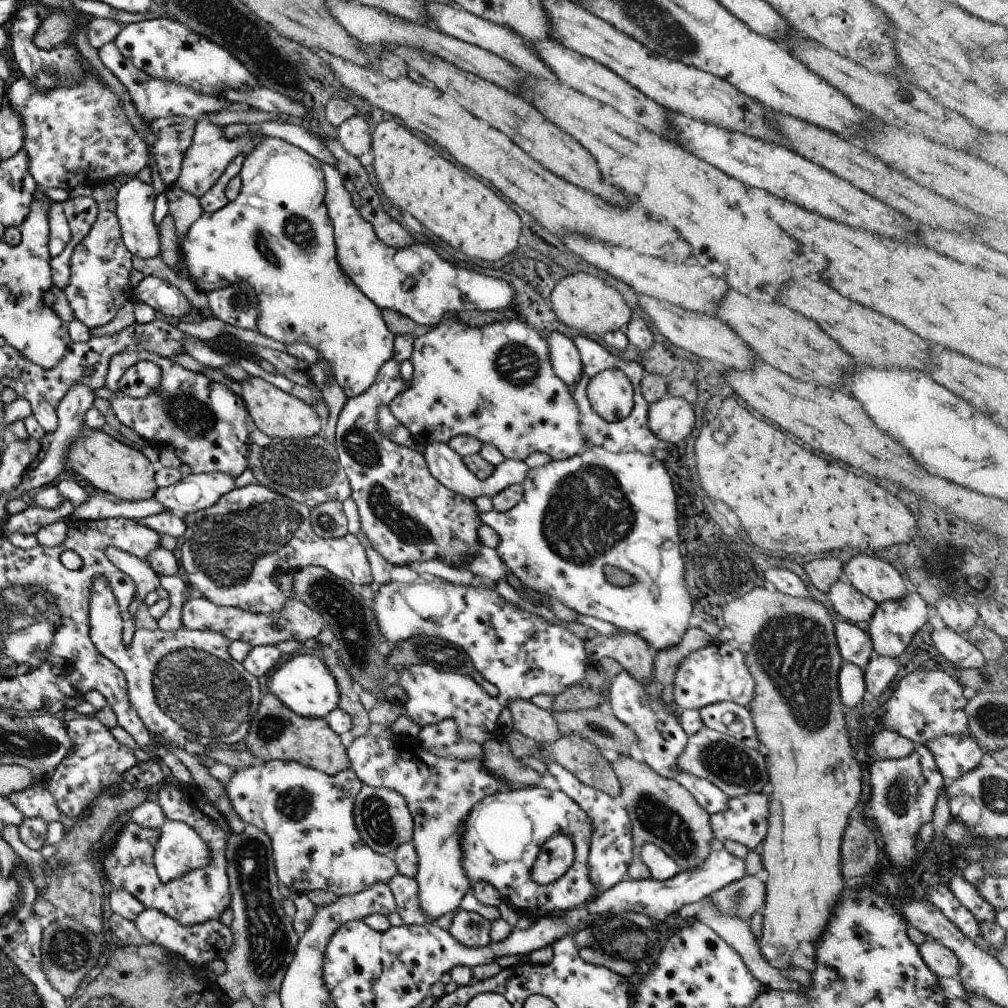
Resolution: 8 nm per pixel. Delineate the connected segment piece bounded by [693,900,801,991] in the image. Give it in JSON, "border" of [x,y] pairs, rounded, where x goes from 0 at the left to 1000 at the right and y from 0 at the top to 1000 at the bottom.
{"border":[[[702,893],[699,898],[696,899],[695,903],[689,908],[688,913],[695,914],[700,917],[707,925],[713,928],[731,946],[735,949],[737,956],[743,966],[754,974],[754,976],[759,981],[767,981],[772,983],[790,983],[794,981],[795,978],[790,974],[784,973],[779,970],[770,960],[763,958],[761,954],[753,944],[751,933],[744,924],[744,918],[737,915],[734,911],[724,910],[714,906],[707,898],[705,898]]]}

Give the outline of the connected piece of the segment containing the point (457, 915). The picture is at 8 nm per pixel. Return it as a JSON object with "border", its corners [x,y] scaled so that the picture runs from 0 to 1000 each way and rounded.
{"border":[[[456,901],[450,905],[443,925],[454,936],[460,937],[462,939],[475,940],[486,936],[485,922],[486,915],[476,907]]]}

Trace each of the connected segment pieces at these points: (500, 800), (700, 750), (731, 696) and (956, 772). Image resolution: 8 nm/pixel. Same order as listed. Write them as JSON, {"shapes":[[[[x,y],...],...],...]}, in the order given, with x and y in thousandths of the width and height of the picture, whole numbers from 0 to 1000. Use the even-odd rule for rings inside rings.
{"shapes":[[[[529,779],[503,782],[483,789],[465,805],[456,833],[458,858],[464,869],[465,882],[473,874],[481,874],[491,880],[499,894],[516,905],[561,905],[582,896],[591,887],[583,862],[583,841],[587,825],[584,811],[569,794],[556,784],[544,784]],[[551,827],[563,828],[566,832],[568,854],[555,871],[542,878],[534,878],[527,874],[525,863],[537,838]]],[[[695,721],[684,729],[679,743],[671,752],[673,761],[686,770],[705,776],[724,793],[741,787],[755,787],[762,776],[758,750],[739,740],[733,733]]],[[[703,638],[699,643],[684,648],[673,660],[668,676],[667,694],[671,702],[693,704],[713,695],[725,695],[741,702],[748,689],[748,677],[738,658],[737,650],[726,639]]],[[[936,729],[922,733],[917,739],[924,745],[932,768],[942,776],[978,754],[962,730]]]]}

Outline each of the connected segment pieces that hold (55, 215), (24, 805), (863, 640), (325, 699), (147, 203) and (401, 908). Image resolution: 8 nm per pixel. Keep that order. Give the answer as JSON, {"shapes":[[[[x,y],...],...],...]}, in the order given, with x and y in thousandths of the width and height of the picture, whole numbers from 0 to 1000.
{"shapes":[[[[37,187],[33,189],[32,196],[35,199],[46,199],[48,202],[48,251],[56,255],[66,244],[69,228],[62,209],[61,201],[53,200],[43,189]]],[[[29,779],[5,791],[25,812],[39,811],[45,815],[57,814],[60,804],[45,779]]],[[[842,616],[828,618],[827,630],[836,657],[843,657],[856,665],[866,650],[863,631]]],[[[314,649],[291,651],[267,671],[264,679],[266,686],[271,688],[280,699],[297,710],[321,712],[325,706],[334,701],[337,693],[332,672]]],[[[130,176],[115,188],[113,211],[119,224],[122,244],[131,254],[138,254],[138,256],[157,254],[157,230],[151,217],[154,195],[150,183],[145,183],[136,176]]],[[[393,867],[382,877],[390,888],[393,895],[392,905],[398,910],[400,918],[412,919],[428,916],[427,911],[423,905],[419,904],[415,896],[415,879],[410,870]]]]}

